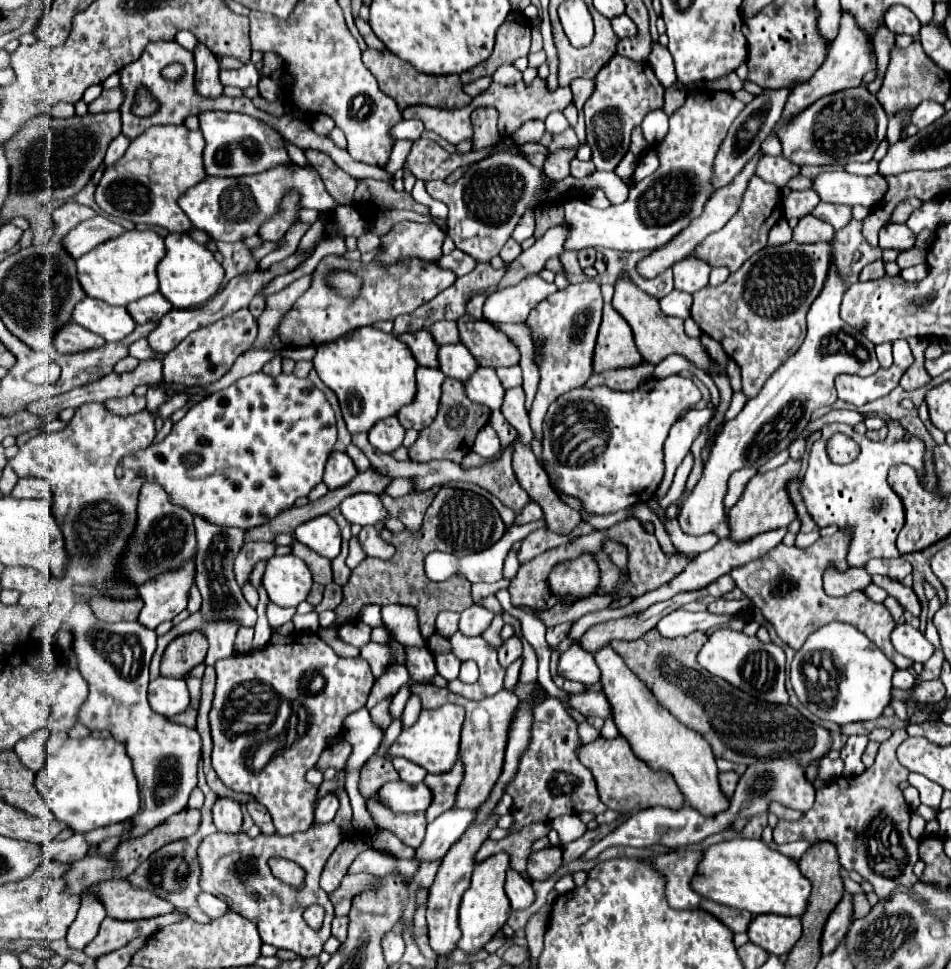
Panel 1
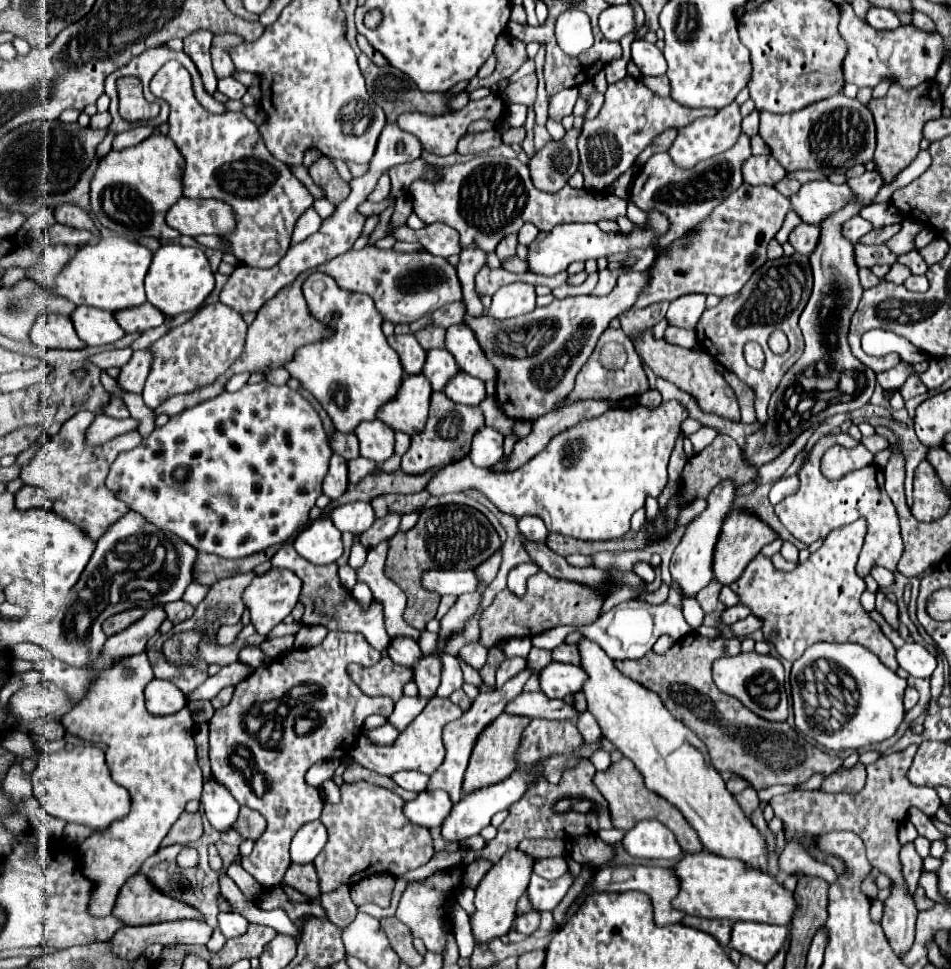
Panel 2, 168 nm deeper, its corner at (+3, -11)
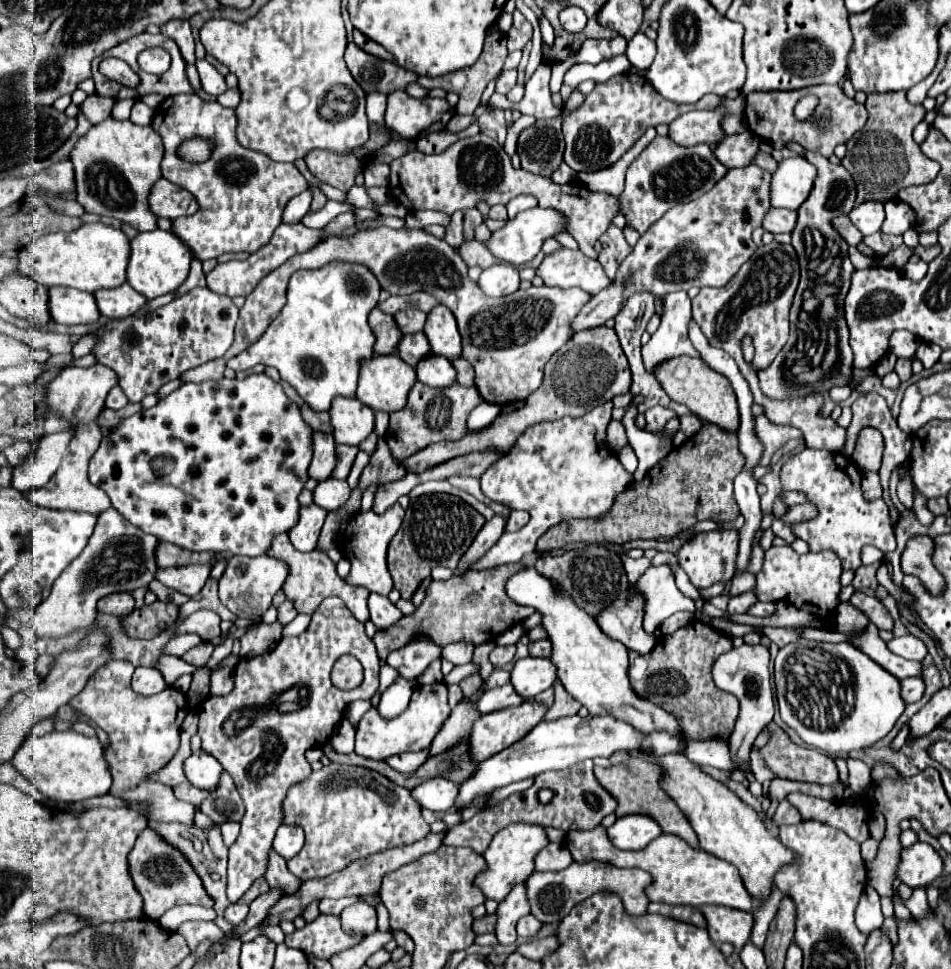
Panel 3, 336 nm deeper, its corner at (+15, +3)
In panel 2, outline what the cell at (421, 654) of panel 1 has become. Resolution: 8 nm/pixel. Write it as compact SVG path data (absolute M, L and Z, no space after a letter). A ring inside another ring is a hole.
M393 639L387 651L389 651L389 657L393 659L393 663L409 667L409 669L413 669L419 663L419 659L423 657L419 645L413 639Z

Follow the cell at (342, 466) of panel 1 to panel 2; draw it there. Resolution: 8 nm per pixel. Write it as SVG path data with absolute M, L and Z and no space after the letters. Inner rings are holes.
M333 453L331 457L331 465L329 465L329 471L323 479L323 493L329 497L329 499L337 499L345 493L349 481L347 481L347 461L341 459L341 455Z

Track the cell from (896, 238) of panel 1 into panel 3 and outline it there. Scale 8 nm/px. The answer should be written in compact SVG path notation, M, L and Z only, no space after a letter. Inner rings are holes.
M893 199L885 203L885 223L881 231L889 235L903 235L907 229L913 227L913 221L915 221L913 209L907 203Z

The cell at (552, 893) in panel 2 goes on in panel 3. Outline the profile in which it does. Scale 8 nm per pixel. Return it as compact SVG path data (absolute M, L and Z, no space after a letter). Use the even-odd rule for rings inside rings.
M521 883L521 885L515 885L513 891L497 907L495 935L499 945L511 945L517 941L515 925L527 913L529 913L529 903L525 901L525 887Z

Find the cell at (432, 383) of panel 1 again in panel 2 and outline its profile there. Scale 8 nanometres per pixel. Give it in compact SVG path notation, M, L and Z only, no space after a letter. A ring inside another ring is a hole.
M409 375L403 379L397 399L381 407L377 419L393 431L403 431L407 435L421 433L429 417L431 393L431 383L425 375Z

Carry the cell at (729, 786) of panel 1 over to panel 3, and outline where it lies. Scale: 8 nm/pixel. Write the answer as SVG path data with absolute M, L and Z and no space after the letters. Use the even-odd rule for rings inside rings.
M741 645L733 647L729 653L723 653L713 665L713 679L715 685L725 691L733 693L741 701L741 711L731 733L733 749L741 753L741 757L749 757L751 745L759 731L773 721L773 707L775 707L774 691L771 684L770 652L763 645Z

